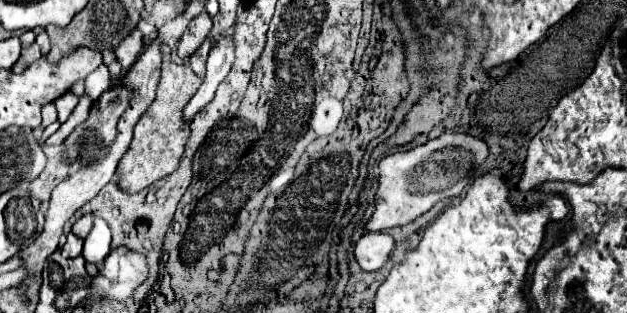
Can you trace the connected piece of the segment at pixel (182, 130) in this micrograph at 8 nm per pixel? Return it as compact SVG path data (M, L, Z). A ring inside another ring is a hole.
M167 44L161 46L161 58L163 58L161 78L159 78L159 86L155 92L155 100L151 102L149 110L137 122L131 146L127 148L125 158L121 158L121 164L117 166L117 172L115 172L119 190L127 194L141 192L149 184L171 174L177 168L179 158L183 156L183 148L189 138L189 124L187 126L183 124L181 110L201 86L201 78L189 66L175 64L171 60L171 48Z

